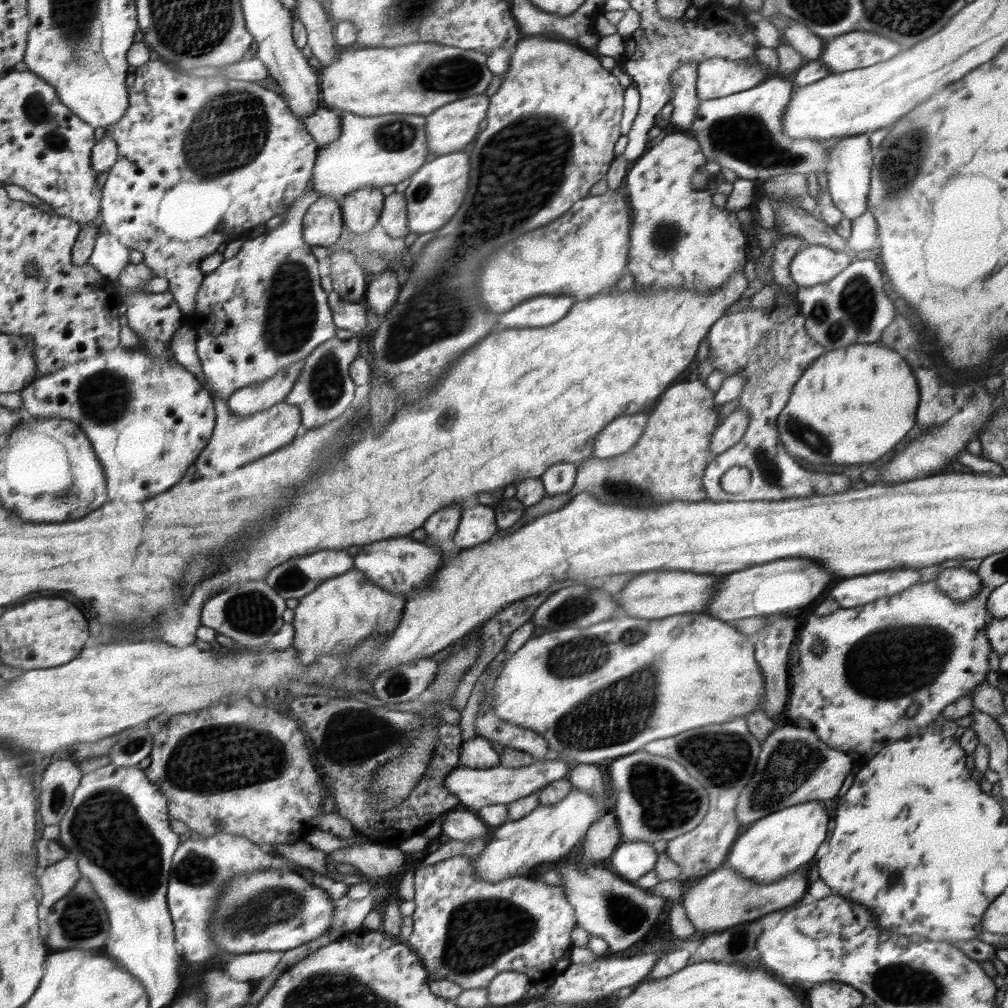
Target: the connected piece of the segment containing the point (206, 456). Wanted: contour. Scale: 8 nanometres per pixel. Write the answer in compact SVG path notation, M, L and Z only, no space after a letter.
M216 400L218 421L215 423L214 435L202 454L195 460L195 468L202 478L216 478L222 473L254 463L279 448L294 442L296 432L301 432L300 407L280 401L264 411L254 414L233 414L228 408L227 401Z

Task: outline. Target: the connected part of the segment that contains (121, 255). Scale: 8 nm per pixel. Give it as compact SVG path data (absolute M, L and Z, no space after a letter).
M102 231L96 238L89 263L104 276L116 278L127 264L130 249L118 237Z

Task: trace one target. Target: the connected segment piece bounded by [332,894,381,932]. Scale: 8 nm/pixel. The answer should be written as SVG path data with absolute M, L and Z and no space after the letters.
M372 894L356 900L347 896L342 897L334 902L332 920L339 925L342 932L356 931L362 928L364 919L374 910L374 905L381 905L380 902L374 901Z

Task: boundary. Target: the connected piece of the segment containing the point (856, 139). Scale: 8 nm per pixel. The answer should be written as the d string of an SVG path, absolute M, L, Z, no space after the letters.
M869 134L837 138L830 149L827 160L828 191L836 208L850 221L862 216L867 211L867 198L873 167L873 149L868 140Z

